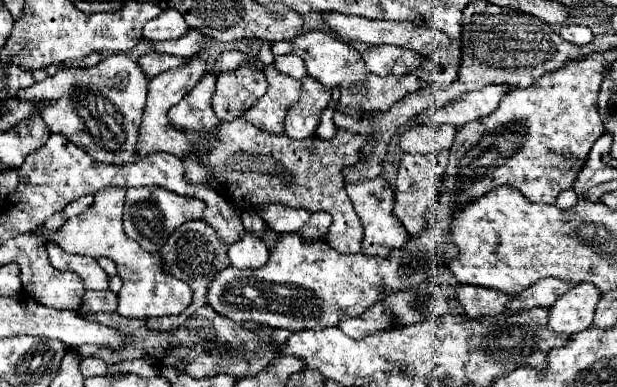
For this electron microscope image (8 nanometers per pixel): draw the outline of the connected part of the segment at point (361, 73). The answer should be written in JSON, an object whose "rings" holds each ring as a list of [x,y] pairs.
{"rings":[[[307,31],[307,33],[301,33],[297,39],[293,39],[291,42],[275,42],[272,45],[272,52],[274,56],[299,55],[305,61],[307,75],[317,79],[327,91],[337,87],[341,91],[341,97],[339,97],[335,109],[345,113],[345,115],[367,113],[367,111],[371,111],[371,113],[389,111],[397,101],[401,101],[409,93],[415,93],[415,91],[421,91],[421,89],[429,87],[425,81],[421,81],[415,75],[409,75],[409,77],[391,77],[391,75],[379,77],[379,75],[371,73],[365,67],[365,61],[361,59],[357,49],[353,49],[345,41],[335,39],[335,35],[325,33],[325,31]]]}

